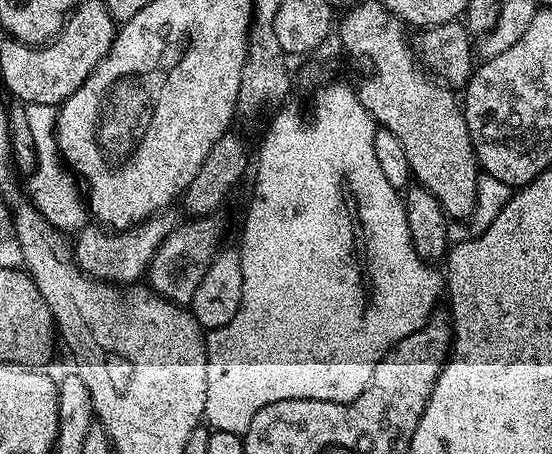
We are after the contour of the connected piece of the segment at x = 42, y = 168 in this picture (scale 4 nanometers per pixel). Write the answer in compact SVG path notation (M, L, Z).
M54 105L48 109L36 109L34 120L30 124L36 148L37 174L40 175L39 183L34 189L34 193L36 193L34 204L37 209L43 211L45 216L51 217L59 225L62 233L72 235L77 232L78 227L89 224L90 213L82 200L81 186L78 184L77 178L66 168L60 155L60 149L56 145L57 112L57 106Z

